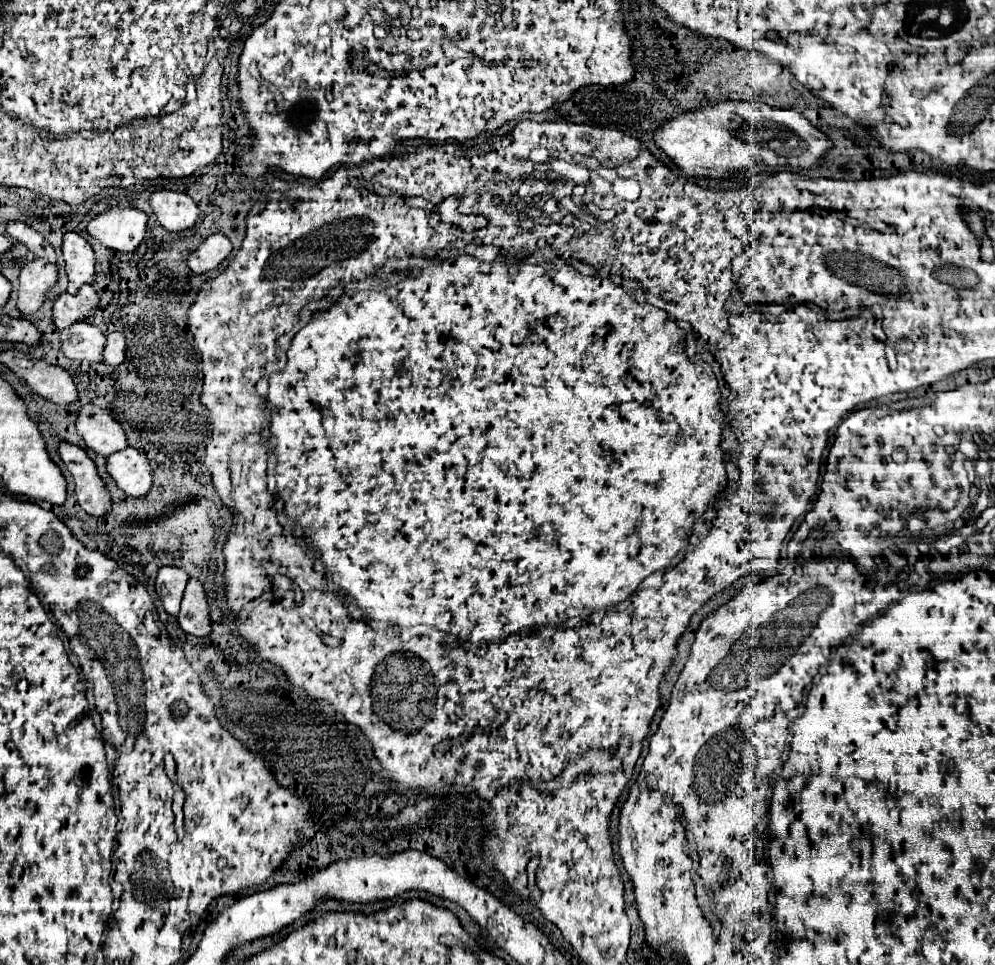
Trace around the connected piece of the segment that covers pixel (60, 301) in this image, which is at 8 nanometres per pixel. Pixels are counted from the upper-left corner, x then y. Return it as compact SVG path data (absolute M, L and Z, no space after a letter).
M84 284L78 294L60 294L52 304L52 320L58 330L68 328L72 322L90 318L98 306L98 294L90 284Z

